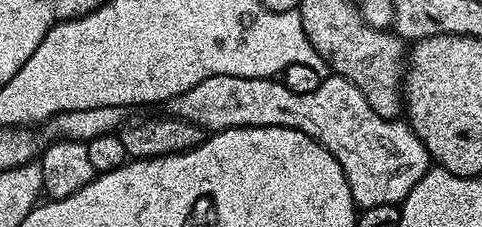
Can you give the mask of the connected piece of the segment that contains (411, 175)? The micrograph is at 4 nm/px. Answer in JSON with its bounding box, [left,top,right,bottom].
[166,73,430,208]

